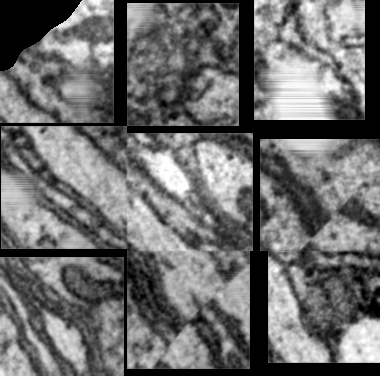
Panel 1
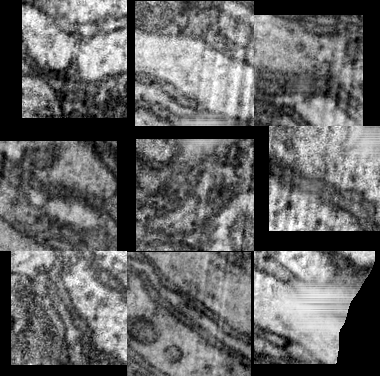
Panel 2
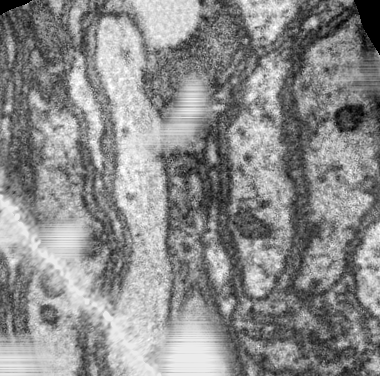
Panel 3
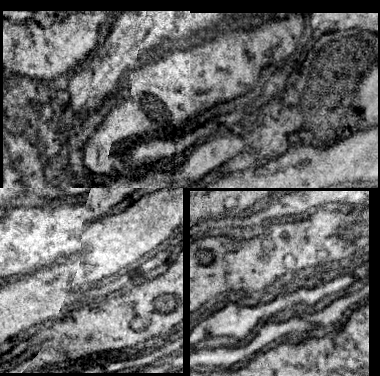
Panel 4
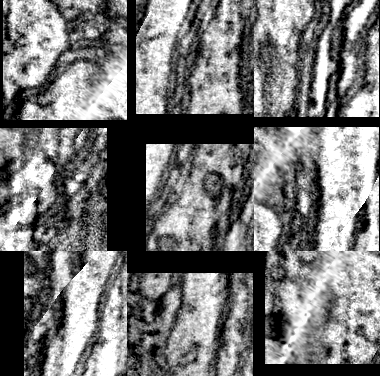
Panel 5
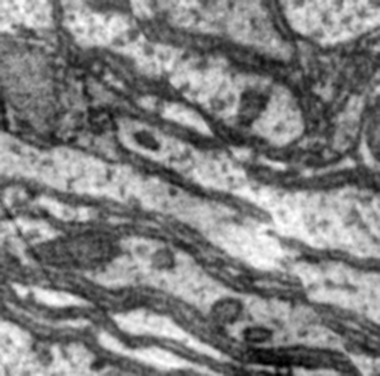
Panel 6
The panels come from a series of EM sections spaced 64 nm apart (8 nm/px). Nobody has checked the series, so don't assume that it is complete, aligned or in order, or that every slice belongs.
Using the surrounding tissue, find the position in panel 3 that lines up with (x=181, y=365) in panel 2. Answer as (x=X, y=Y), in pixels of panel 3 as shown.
(x=41, y=324)

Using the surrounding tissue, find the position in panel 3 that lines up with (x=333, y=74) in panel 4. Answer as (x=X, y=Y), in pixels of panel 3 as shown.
(x=212, y=51)

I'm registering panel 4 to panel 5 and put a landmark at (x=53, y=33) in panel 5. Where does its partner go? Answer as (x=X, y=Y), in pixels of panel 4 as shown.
(x=41, y=60)

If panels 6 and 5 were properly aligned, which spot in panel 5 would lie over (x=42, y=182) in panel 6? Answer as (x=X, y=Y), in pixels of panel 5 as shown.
(x=202, y=374)

